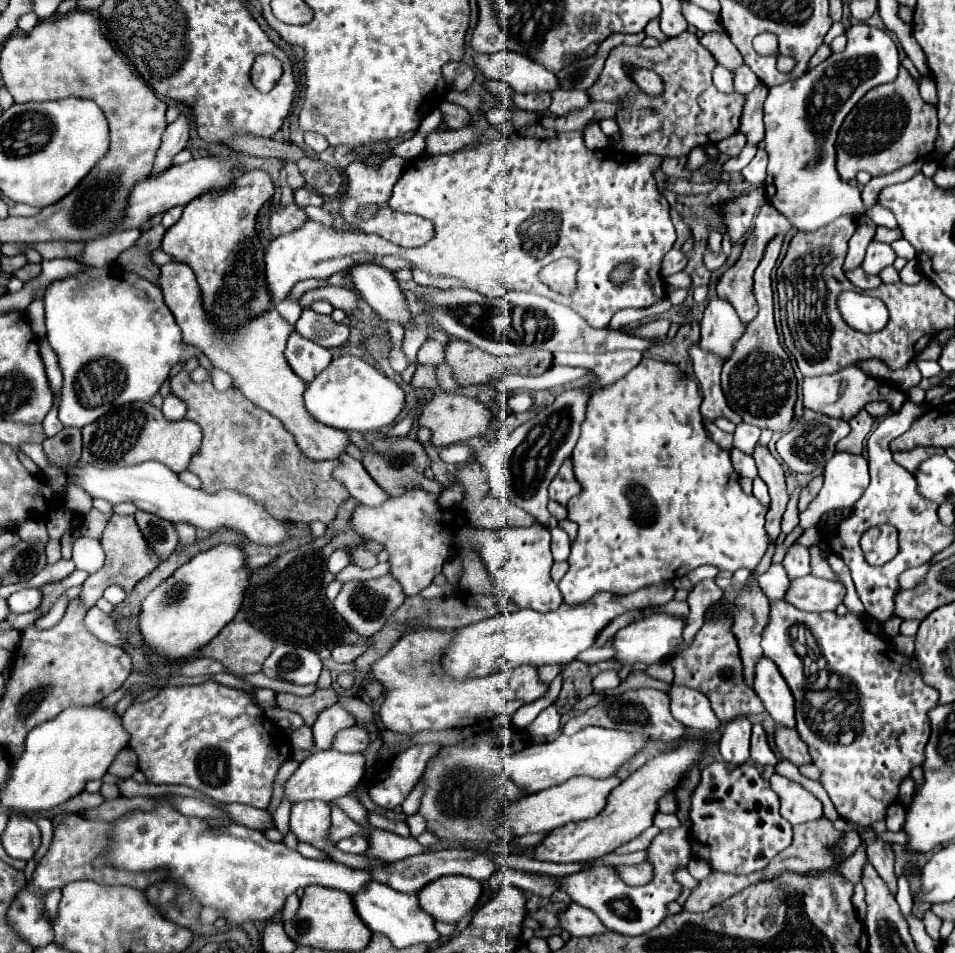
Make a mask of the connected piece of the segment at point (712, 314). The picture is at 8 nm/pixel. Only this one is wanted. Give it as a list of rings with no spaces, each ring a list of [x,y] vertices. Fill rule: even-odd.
[[[713,297],[707,303],[707,309],[701,319],[701,339],[699,347],[707,353],[717,355],[719,359],[729,359],[733,345],[743,335],[745,325],[735,315],[735,309],[725,299]]]

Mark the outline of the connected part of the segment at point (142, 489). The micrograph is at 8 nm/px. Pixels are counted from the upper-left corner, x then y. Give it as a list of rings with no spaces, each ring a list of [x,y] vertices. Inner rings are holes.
[[[145,461],[141,465],[131,467],[107,467],[97,469],[91,465],[67,465],[65,475],[71,483],[87,491],[93,499],[109,501],[111,505],[119,503],[133,503],[137,509],[159,515],[161,519],[179,523],[193,523],[203,531],[217,531],[221,527],[235,529],[247,535],[253,543],[261,545],[277,545],[289,537],[289,529],[275,517],[271,517],[263,505],[255,503],[253,499],[239,495],[237,491],[219,491],[217,495],[209,495],[201,489],[191,489],[189,485],[181,483],[177,475],[159,461]]]

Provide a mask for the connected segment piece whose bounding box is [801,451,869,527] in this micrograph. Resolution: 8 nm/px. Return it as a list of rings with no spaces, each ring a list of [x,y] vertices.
[[[839,451],[833,455],[831,461],[827,461],[824,468],[823,489],[819,491],[817,499],[807,507],[807,511],[801,513],[801,527],[815,527],[823,513],[831,509],[849,509],[853,503],[863,495],[869,483],[869,471],[867,471],[867,459],[863,455]]]

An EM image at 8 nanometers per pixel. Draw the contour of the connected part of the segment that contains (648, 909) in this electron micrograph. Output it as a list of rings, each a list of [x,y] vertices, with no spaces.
[[[679,827],[679,829],[667,829],[661,831],[651,847],[649,847],[649,863],[655,867],[655,877],[649,885],[643,887],[627,887],[619,875],[615,873],[613,867],[593,867],[569,877],[561,877],[559,881],[559,891],[567,893],[573,903],[579,903],[587,909],[591,909],[607,929],[621,933],[621,935],[631,935],[639,937],[663,923],[667,917],[667,905],[671,901],[677,901],[677,897],[683,891],[683,885],[675,881],[675,871],[679,867],[687,867],[689,861],[693,859],[691,843],[689,843],[689,829]]]

